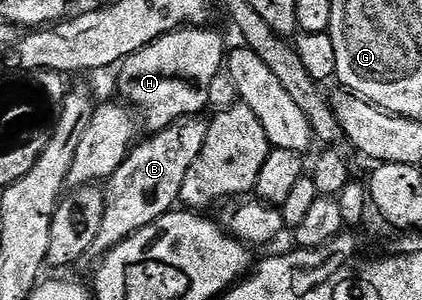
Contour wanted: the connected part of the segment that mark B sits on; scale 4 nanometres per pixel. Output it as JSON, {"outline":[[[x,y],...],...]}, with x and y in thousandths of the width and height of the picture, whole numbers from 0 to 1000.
{"outline":[[[479,387],[427,393],[398,427],[346,453],[355,460],[341,463],[336,477],[329,470],[310,497],[284,560],[275,560],[275,573],[249,610],[246,733],[209,837],[216,863],[239,863],[242,850],[275,827],[275,813],[308,793],[325,767],[360,747],[379,720],[405,710],[424,683],[436,587],[445,560],[455,560],[455,533],[474,520],[474,493],[483,493],[491,417],[491,397]]]}

